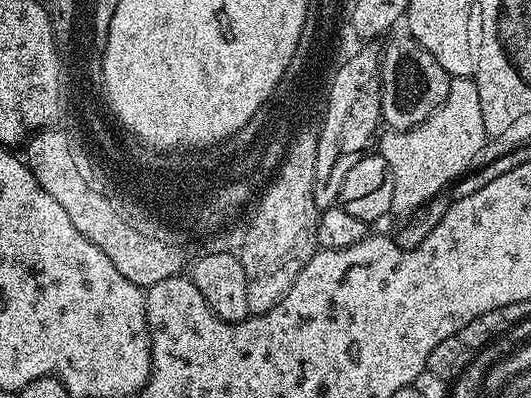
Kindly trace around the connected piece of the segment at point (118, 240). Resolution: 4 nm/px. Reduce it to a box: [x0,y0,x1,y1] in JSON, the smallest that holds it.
[25,126,184,290]

